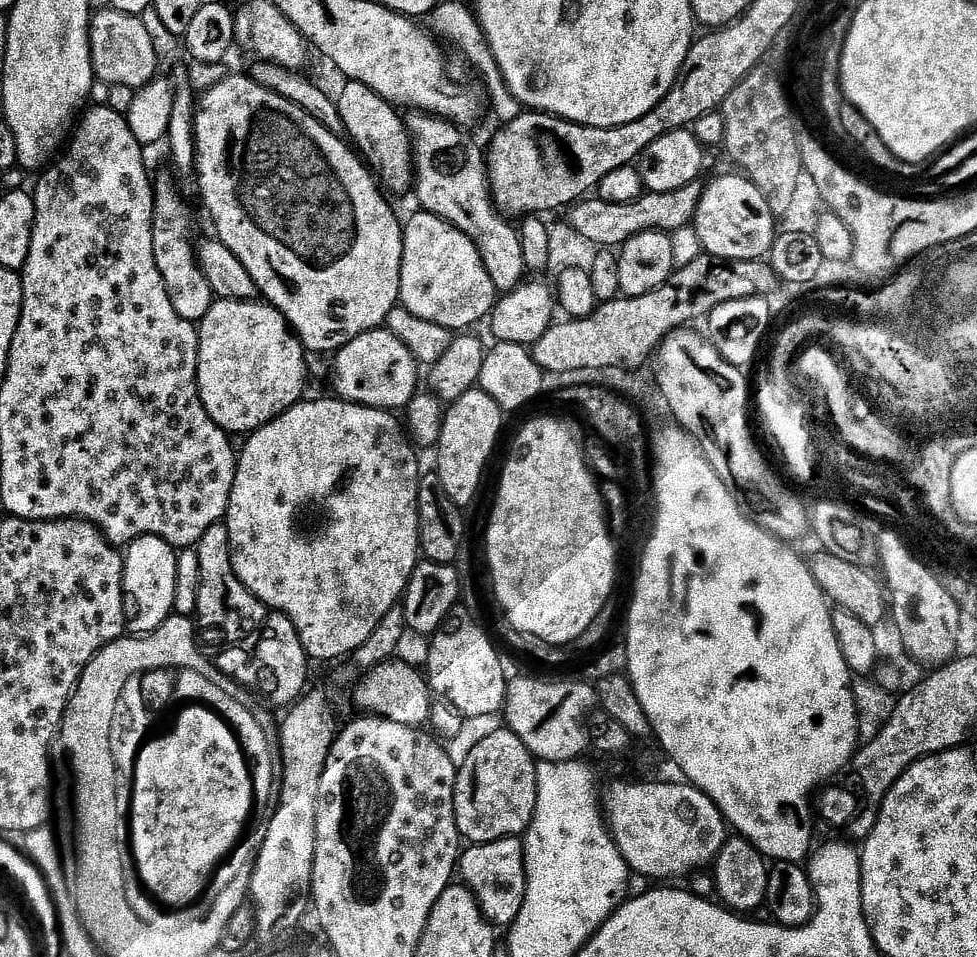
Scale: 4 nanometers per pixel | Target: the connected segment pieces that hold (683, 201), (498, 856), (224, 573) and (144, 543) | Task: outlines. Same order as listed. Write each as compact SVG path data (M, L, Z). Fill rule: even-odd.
M695 183L690 186L682 186L682 190L674 190L666 194L657 192L645 194L639 200L629 204L608 204L599 198L588 198L577 203L571 209L573 212L570 225L578 234L584 232L583 238L592 236L590 239L592 243L596 240L604 240L601 249L616 250L636 235L642 235L643 232L675 234L681 228L689 227L693 223L693 216L699 206L701 193L701 185Z
M523 839L499 840L469 847L462 856L463 883L472 889L484 911L484 919L497 929L507 929L518 918L524 905L528 879L524 869L526 844Z
M223 523L210 526L195 545L196 568L200 571L200 589L196 592L196 616L199 627L216 628L216 632L228 643L236 646L247 632L255 633L256 624L265 623L266 609L232 570L232 546L228 543L228 529Z
M143 536L127 545L123 553L124 594L130 601L131 607L132 604L136 607L136 613L133 616L131 613L130 616L130 628L135 635L147 636L149 632L160 628L168 616L173 615L175 608L172 607L176 604L176 556L178 556L177 549L157 536Z

